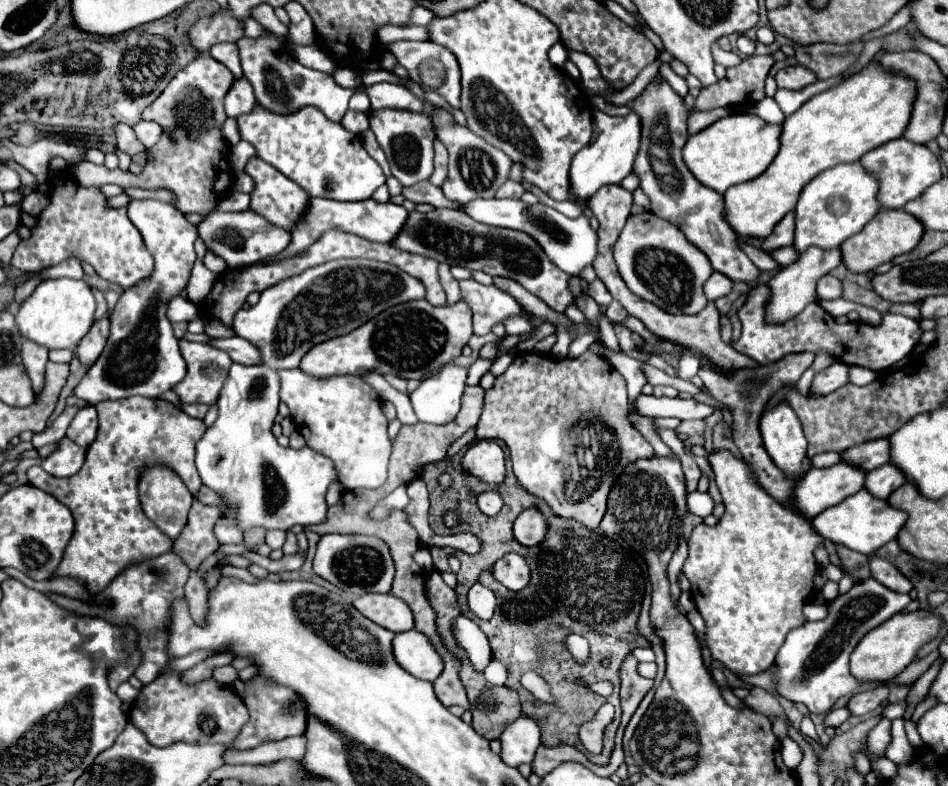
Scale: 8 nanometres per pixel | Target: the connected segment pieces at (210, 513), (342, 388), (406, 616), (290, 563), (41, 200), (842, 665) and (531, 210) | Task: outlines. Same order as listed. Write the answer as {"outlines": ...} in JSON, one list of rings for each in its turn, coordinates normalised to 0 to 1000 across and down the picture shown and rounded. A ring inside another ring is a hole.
{"outlines":[[[[137,504],[137,506],[129,506],[129,509],[110,509],[110,511],[101,514],[101,522],[103,522],[103,537],[105,537],[103,555],[101,555],[99,565],[93,570],[91,588],[82,603],[78,603],[74,608],[57,608],[57,606],[49,603],[42,593],[34,593],[30,598],[30,613],[53,626],[59,636],[63,636],[68,644],[72,644],[80,659],[80,677],[68,702],[68,712],[65,712],[63,723],[59,725],[59,733],[84,735],[97,756],[103,756],[135,720],[158,712],[158,710],[177,702],[178,697],[182,696],[179,684],[154,659],[154,654],[148,644],[148,634],[146,634],[146,611],[148,611],[150,598],[160,595],[165,590],[184,598],[194,611],[196,621],[200,623],[200,628],[205,634],[203,649],[198,656],[198,667],[188,690],[188,707],[194,712],[194,718],[198,718],[198,723],[203,728],[209,725],[211,718],[224,702],[230,700],[230,687],[224,677],[224,669],[232,659],[230,644],[217,644],[207,634],[207,628],[211,623],[211,606],[209,606],[203,585],[205,585],[205,567],[218,546],[215,536],[198,529],[192,522],[188,522],[186,517],[181,517],[179,511],[158,509],[158,506],[148,506],[148,504]]],[[[310,468],[295,473],[295,481],[295,509],[306,519],[312,547],[329,573],[350,585],[357,611],[369,623],[403,618],[407,613],[414,565],[407,550],[407,529],[403,524],[399,499],[378,478],[333,483],[331,478],[319,476]]],[[[384,756],[373,763],[373,771],[386,786],[414,804],[428,804],[437,799],[437,784],[430,768],[414,756]]],[[[310,705],[310,707],[297,707],[295,712],[285,712],[285,710],[278,710],[278,707],[270,707],[266,712],[268,718],[281,723],[283,728],[302,728],[302,725],[316,725],[319,718],[321,718],[321,710],[316,705]],[[274,710],[274,715],[272,715]]],[[[34,244],[34,247],[30,247],[30,249],[25,252],[25,257],[23,257],[23,267],[25,267],[27,272],[40,277],[42,270],[44,270],[51,260],[53,260],[51,249],[46,249],[46,247],[42,247],[42,244]]],[[[922,735],[907,740],[899,746],[897,753],[884,758],[880,766],[876,766],[876,781],[869,789],[850,791],[848,796],[838,799],[831,807],[825,824],[821,827],[814,842],[816,875],[821,885],[838,896],[848,896],[854,903],[854,908],[873,908],[886,885],[909,878],[911,870],[897,860],[897,830],[914,804],[928,796],[939,784],[947,781],[951,774],[958,771],[958,766],[958,756],[943,753],[924,740]],[[852,837],[857,837],[852,842],[854,855],[850,855]]],[[[523,252],[496,254],[494,260],[487,260],[483,267],[492,270],[502,282],[508,282],[515,288],[527,288],[527,290],[557,295],[561,303],[568,305],[568,310],[574,316],[578,328],[589,341],[599,346],[601,351],[610,351],[614,346],[614,341],[618,336],[624,336],[629,328],[629,295],[622,290],[618,275],[603,280],[603,277],[599,277],[599,275],[595,275],[595,272],[586,270],[584,265],[578,265],[574,260],[555,262],[549,254],[523,254]]]]}

